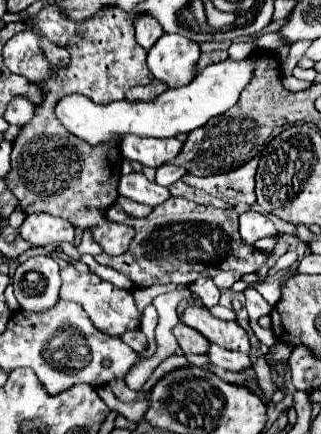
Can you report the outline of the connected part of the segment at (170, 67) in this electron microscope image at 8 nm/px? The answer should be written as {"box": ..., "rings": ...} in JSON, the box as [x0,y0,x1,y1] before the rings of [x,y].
{"box":[148,34,200,88],"rings":[[[164,34],[152,52],[148,52],[148,68],[156,80],[168,88],[180,88],[196,78],[200,44],[186,36]]]}

